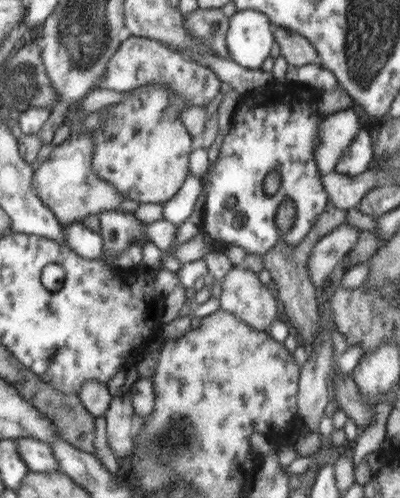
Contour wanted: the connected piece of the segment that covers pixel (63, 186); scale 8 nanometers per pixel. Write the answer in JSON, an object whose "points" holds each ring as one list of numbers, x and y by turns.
{"points":[[80,102,74,104,67,111,67,119,73,120,73,125,69,127,71,135,60,145,56,146,51,157,41,163,34,170,32,185,37,195,43,203,55,213,59,223,63,226,82,222,87,215,99,215,101,212,117,210,121,207,121,200,125,199,121,193,109,182,97,177,96,170,93,169,95,155,95,145,93,145,93,134,96,128,86,131,83,127,82,119,79,114,81,110]]}

